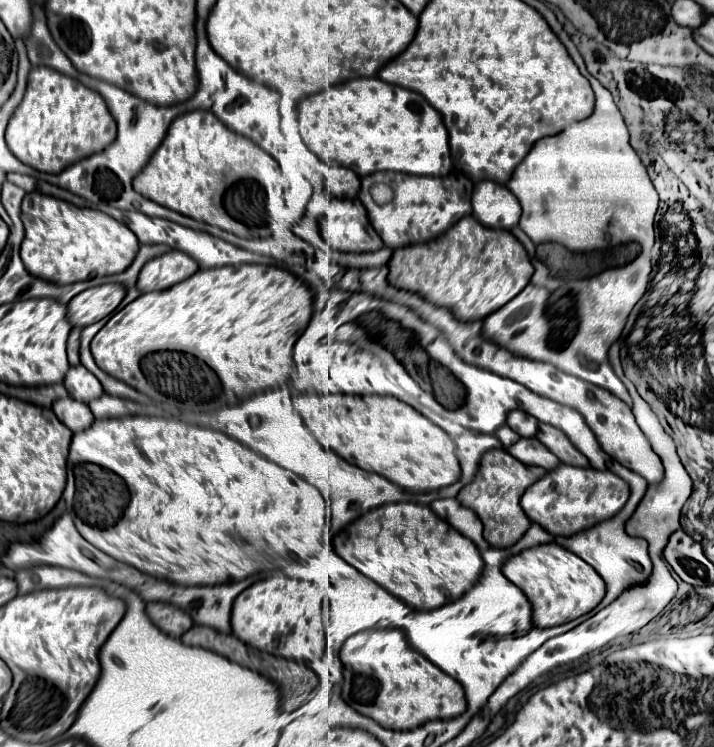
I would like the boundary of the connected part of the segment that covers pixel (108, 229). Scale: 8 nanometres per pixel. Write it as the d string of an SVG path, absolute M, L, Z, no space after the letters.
M38 191L24 197L22 223L26 229L26 237L20 247L24 267L38 279L56 285L122 273L134 261L140 247L138 237L110 215L94 209L80 209Z

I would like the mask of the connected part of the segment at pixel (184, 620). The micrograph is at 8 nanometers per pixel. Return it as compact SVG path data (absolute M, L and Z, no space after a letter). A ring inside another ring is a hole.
M146 603L146 613L152 623L160 627L160 631L174 639L180 639L182 633L186 633L194 625L188 613L168 603Z

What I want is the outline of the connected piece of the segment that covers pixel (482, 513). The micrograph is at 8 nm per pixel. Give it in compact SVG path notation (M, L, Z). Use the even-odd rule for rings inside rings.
M492 449L492 451L484 453L476 481L472 485L466 485L458 493L456 499L460 501L460 505L472 509L480 517L480 521L484 523L484 539L492 547L506 549L506 547L514 545L528 531L530 519L526 517L526 513L520 507L520 497L524 495L524 491L530 485L534 485L544 475L546 475L546 469L522 465L504 449Z

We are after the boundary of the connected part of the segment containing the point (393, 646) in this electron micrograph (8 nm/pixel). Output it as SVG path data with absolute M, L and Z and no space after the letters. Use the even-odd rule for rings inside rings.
M378 629L378 631L362 631L346 639L340 649L340 659L344 663L344 685L342 685L342 699L356 709L358 713L372 717L382 727L388 729L414 729L432 719L450 719L462 715L466 711L466 697L464 689L454 681L450 675L440 671L432 661L420 655L416 649L408 645L402 631L398 629Z

